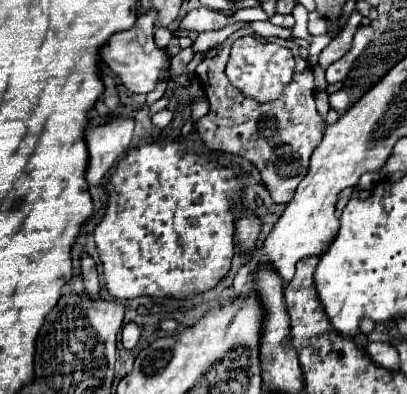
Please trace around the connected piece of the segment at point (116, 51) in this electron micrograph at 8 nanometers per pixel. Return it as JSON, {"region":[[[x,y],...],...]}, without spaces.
{"region":[[[137,19],[129,31],[119,31],[109,37],[109,41],[101,47],[99,57],[107,63],[113,73],[123,81],[123,85],[131,93],[149,93],[155,89],[159,77],[169,71],[169,59],[165,57],[163,49],[157,49],[153,41],[153,19]]]}

